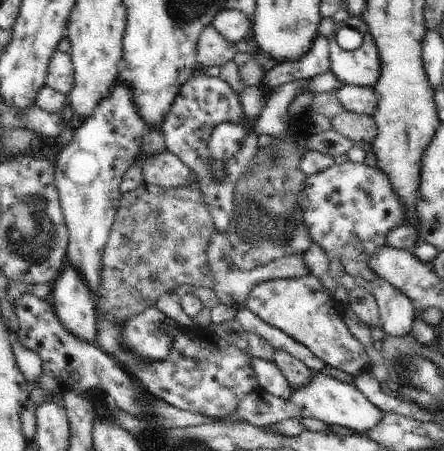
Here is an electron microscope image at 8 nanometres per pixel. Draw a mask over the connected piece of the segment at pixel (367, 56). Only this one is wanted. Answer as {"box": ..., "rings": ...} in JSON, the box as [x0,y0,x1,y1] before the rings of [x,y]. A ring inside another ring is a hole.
{"box":[328,16,381,88],"rings":[[[350,16],[345,22],[335,23],[328,41],[331,74],[348,85],[374,88],[381,70],[379,49],[361,17]],[[345,27],[355,28],[363,34],[363,43],[353,51],[343,50],[337,43],[337,32]]]}

